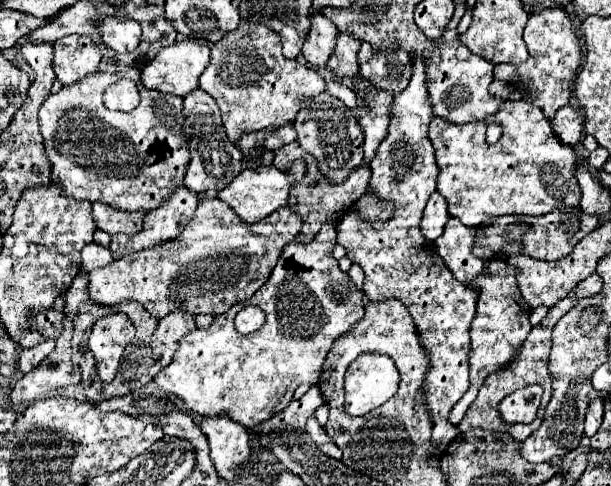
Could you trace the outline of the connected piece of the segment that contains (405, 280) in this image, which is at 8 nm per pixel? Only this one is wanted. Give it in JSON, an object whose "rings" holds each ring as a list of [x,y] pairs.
{"rings":[[[414,60],[412,64],[412,80],[408,88],[394,98],[394,108],[392,108],[392,118],[388,126],[388,136],[380,142],[376,156],[370,162],[372,168],[372,178],[370,178],[370,192],[374,192],[380,200],[392,202],[394,204],[394,216],[378,226],[364,222],[358,212],[352,208],[350,212],[344,214],[340,224],[336,226],[338,230],[338,244],[344,246],[346,256],[352,260],[352,264],[362,266],[366,278],[364,278],[364,294],[372,302],[382,302],[388,298],[400,300],[410,316],[414,318],[420,344],[426,350],[430,358],[430,368],[428,376],[422,382],[422,392],[424,392],[424,402],[426,408],[432,416],[432,436],[430,440],[444,452],[448,444],[454,442],[458,436],[458,428],[450,424],[448,414],[452,406],[464,396],[468,390],[468,350],[470,350],[470,322],[476,314],[476,302],[478,302],[478,292],[472,288],[466,288],[458,280],[454,280],[452,272],[446,268],[442,258],[436,252],[434,242],[426,240],[420,232],[420,220],[424,206],[430,198],[430,194],[436,190],[436,176],[438,176],[438,166],[434,160],[434,148],[432,142],[428,140],[428,124],[432,120],[432,110],[430,110],[430,100],[426,96],[426,68],[424,60]]]}

